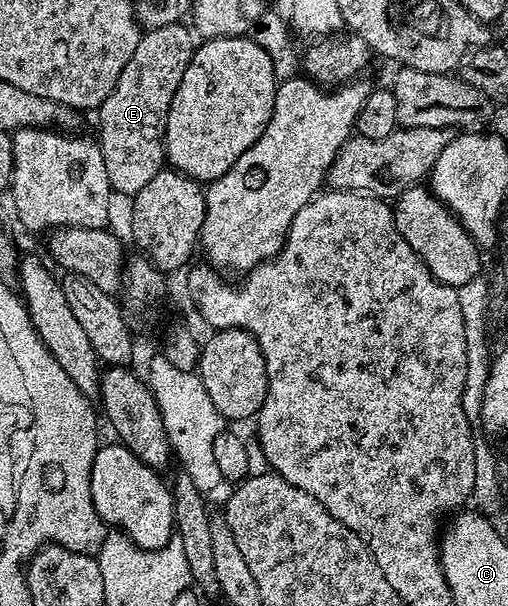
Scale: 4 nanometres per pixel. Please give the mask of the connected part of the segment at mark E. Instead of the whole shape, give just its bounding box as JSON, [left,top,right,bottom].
[98,23,197,199]

